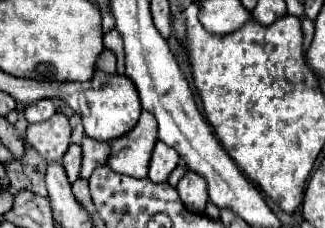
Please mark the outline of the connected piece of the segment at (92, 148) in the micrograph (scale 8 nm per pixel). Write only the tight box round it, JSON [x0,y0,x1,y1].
[81,137,111,179]

